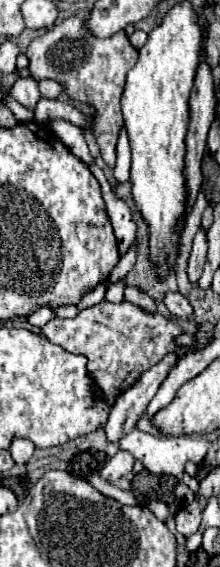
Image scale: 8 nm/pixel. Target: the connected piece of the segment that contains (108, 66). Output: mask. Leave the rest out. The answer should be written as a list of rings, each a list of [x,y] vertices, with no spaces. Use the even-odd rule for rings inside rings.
[[[72,16],[72,18],[64,20],[62,24],[54,26],[52,30],[48,30],[44,36],[34,38],[30,42],[28,50],[26,50],[26,56],[28,56],[28,62],[30,62],[28,70],[30,70],[34,80],[38,80],[38,82],[40,80],[56,80],[64,88],[64,94],[68,94],[72,100],[84,102],[84,104],[90,104],[90,106],[96,108],[96,116],[92,118],[92,130],[94,130],[94,136],[98,140],[104,162],[110,168],[114,168],[114,164],[116,164],[116,142],[118,142],[118,134],[124,126],[122,112],[120,112],[120,96],[122,96],[122,90],[124,90],[126,72],[138,60],[138,50],[130,44],[124,30],[120,30],[114,36],[108,36],[108,38],[98,38],[92,32],[88,32],[86,28],[78,28],[78,24],[86,24],[86,18]]]

